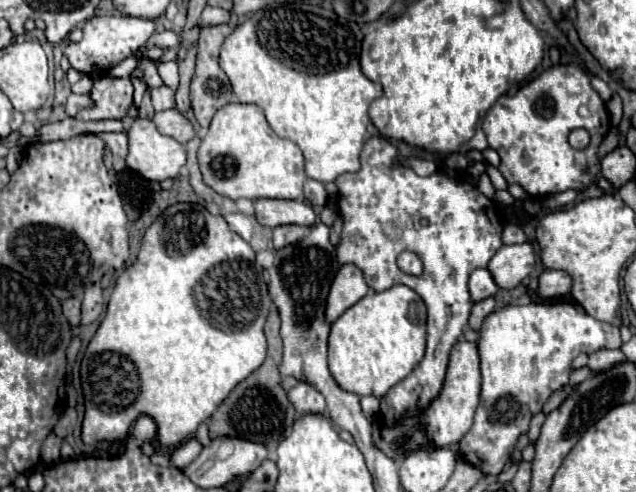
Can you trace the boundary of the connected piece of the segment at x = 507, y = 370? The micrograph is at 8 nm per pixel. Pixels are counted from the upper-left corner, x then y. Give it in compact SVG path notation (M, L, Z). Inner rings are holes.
M570 302L524 306L508 304L484 318L478 340L482 394L474 414L474 424L458 442L460 454L468 464L484 470L488 476L498 476L510 458L520 434L530 428L530 418L542 410L548 396L568 384L572 360L584 352L598 348L620 348L620 330L606 322L594 320L584 310L576 310ZM564 338L564 372L563 340Z

